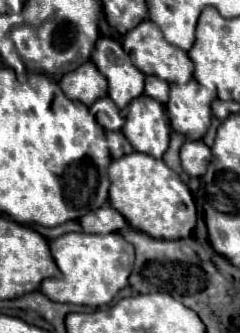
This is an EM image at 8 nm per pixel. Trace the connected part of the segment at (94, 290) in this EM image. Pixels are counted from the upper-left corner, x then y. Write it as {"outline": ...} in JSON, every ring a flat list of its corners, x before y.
{"outline":[[66,233,50,241,52,257,62,273,60,279,44,279,40,291,58,303,74,303,86,307,108,305,116,293,128,283,134,265,134,247,122,239,120,233,90,235,90,233]]}

